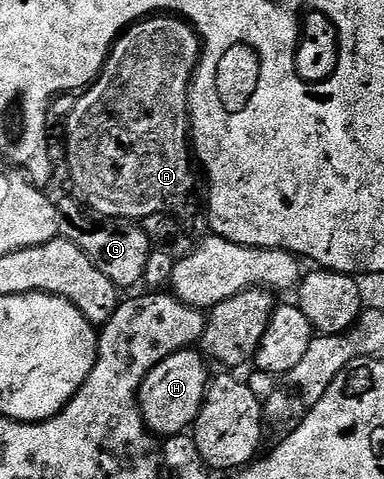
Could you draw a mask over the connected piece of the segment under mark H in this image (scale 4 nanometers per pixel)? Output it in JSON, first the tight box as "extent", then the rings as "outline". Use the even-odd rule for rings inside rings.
{"extent":[139,349,208,435],"outline":[[[188,349],[173,353],[148,373],[139,390],[139,408],[152,435],[182,435],[194,424],[207,396],[207,366],[208,360],[198,350]]]}

